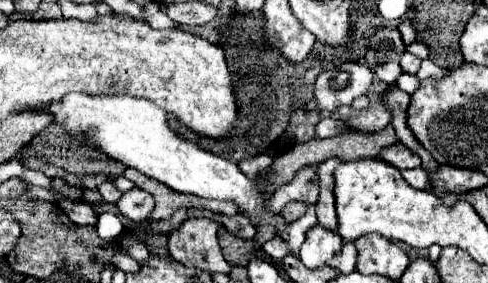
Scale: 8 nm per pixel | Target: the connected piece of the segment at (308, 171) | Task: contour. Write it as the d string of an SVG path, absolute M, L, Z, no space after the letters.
M315 166L303 168L293 182L277 188L273 196L269 198L269 206L277 210L277 214L283 210L283 206L291 200L301 200L305 204L315 204L317 202L317 174Z

